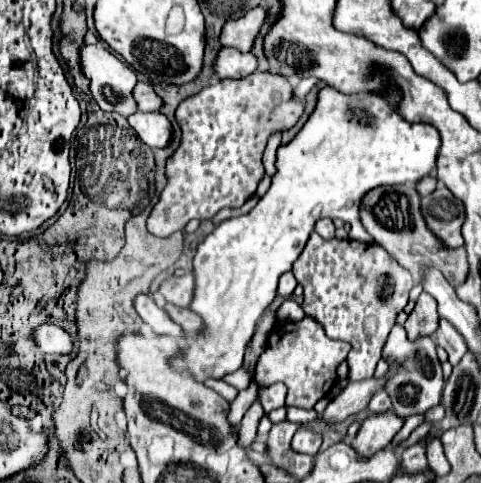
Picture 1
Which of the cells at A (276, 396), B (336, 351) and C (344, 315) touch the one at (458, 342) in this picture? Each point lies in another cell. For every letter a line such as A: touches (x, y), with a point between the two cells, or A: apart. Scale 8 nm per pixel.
A: apart
B: apart
C: apart

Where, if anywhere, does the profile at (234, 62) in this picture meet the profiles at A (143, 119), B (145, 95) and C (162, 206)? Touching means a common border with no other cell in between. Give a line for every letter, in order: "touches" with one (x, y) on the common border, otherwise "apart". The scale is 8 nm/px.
A: apart
B: apart
C: touches (239, 77)

